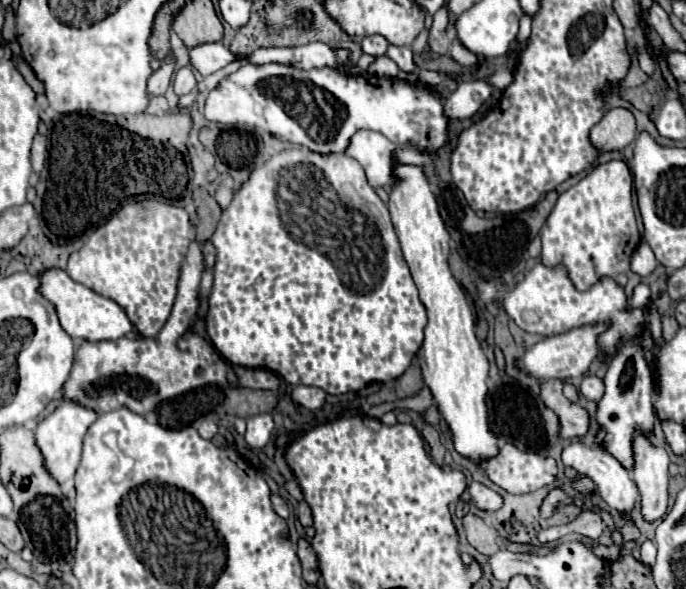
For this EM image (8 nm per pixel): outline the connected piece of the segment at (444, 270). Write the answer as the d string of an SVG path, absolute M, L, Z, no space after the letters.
M397 165L395 175L401 179L401 183L397 183L389 195L389 211L403 249L403 257L419 289L419 299L429 315L425 339L417 351L423 383L431 389L433 403L449 427L457 453L477 465L499 453L499 439L489 427L487 409L489 363L475 337L473 311L461 285L455 281L447 265L449 233L439 215L429 181L425 179L423 169L413 165Z

